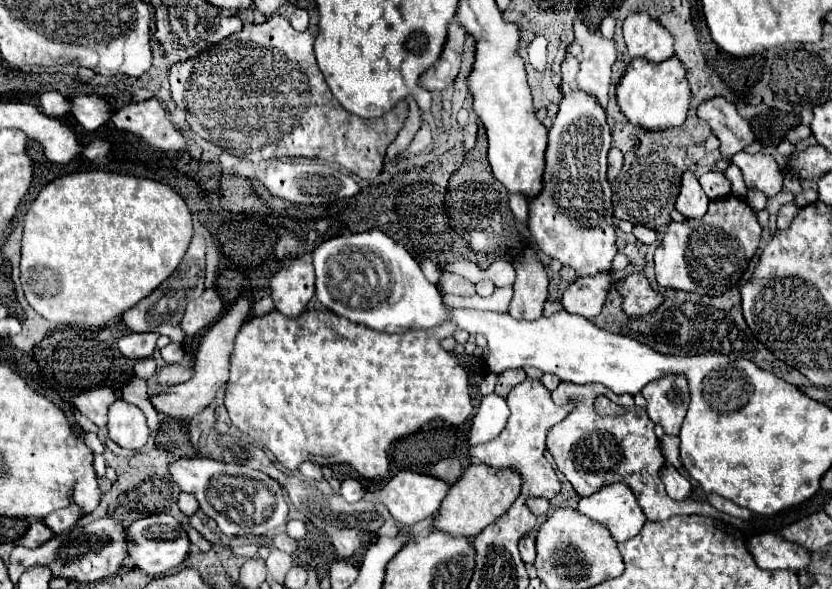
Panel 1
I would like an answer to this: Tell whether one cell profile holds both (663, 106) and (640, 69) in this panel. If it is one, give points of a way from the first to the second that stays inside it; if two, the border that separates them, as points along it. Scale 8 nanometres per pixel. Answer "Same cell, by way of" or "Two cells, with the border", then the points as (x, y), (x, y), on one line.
Same cell, by way of (652, 98)

